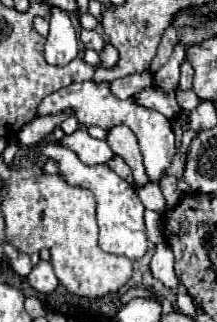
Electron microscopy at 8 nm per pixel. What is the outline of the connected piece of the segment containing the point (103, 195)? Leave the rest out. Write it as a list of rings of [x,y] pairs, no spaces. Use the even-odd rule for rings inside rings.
[[[56,143],[40,147],[38,155],[58,161],[60,175],[64,175],[66,183],[72,183],[74,187],[86,187],[94,193],[96,219],[100,229],[100,247],[106,253],[124,255],[130,261],[142,259],[146,255],[148,239],[146,239],[146,227],[144,227],[144,205],[130,183],[118,177],[108,165],[84,165],[80,159],[76,159],[76,155],[72,155],[72,151],[68,151],[66,147],[56,147]]]

